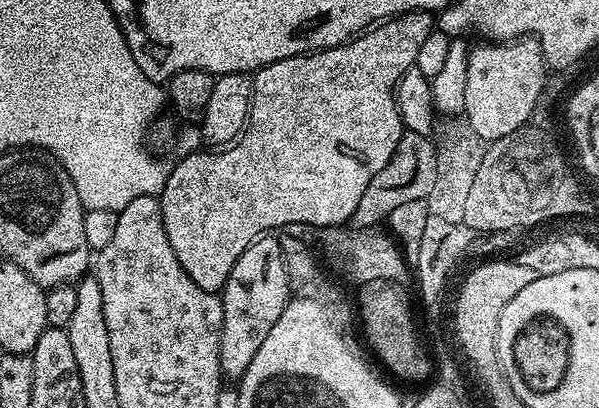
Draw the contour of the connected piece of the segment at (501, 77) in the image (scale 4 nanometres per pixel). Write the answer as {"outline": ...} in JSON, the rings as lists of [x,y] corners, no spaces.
{"outline":[[[534,38],[479,43],[483,44],[475,44],[468,54],[464,113],[469,127],[485,142],[490,142],[513,134],[515,125],[540,107],[549,65]]]}

